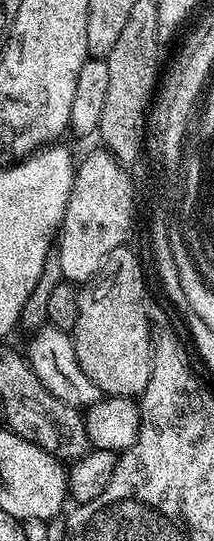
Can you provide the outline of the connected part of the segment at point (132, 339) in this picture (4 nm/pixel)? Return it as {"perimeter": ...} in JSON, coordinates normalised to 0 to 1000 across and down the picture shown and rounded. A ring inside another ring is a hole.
{"perimeter":[[[589,462],[519,464],[486,477],[486,488],[467,492],[458,505],[439,505],[439,512],[369,532],[364,590],[346,593],[346,608],[327,617],[364,660],[364,675],[383,675],[383,689],[402,689],[402,697],[421,697],[439,712],[458,712],[467,725],[505,734],[533,730],[645,734],[682,719],[710,688],[710,597],[701,588],[692,590],[692,560],[673,555],[682,529],[659,519],[495,519],[486,527],[486,516],[495,512],[514,516],[505,505],[561,508],[579,501],[589,508],[598,505],[626,508],[617,516],[636,516],[636,508],[673,506],[654,492],[626,494],[626,486],[598,486],[589,494],[570,471],[589,471]]]}

